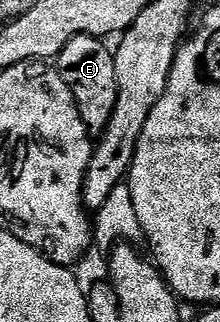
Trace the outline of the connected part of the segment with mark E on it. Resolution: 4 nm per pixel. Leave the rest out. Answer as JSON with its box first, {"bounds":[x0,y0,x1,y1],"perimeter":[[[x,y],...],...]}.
{"bounds":[57,35,117,135],"perimeter":[[[81,35],[77,39],[73,39],[69,43],[65,43],[65,47],[59,53],[57,58],[57,68],[61,79],[65,79],[67,86],[73,91],[73,99],[77,103],[77,111],[81,115],[81,119],[85,123],[87,132],[92,135],[98,135],[105,131],[109,119],[113,115],[113,107],[117,107],[117,71],[115,70],[115,54],[109,48],[106,40],[90,37],[89,35]]]}

